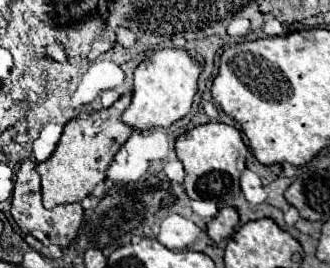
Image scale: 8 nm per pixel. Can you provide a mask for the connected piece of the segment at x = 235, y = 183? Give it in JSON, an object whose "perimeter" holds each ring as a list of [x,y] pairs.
{"perimeter":[[[225,123],[199,125],[177,137],[175,153],[185,167],[183,187],[191,199],[209,199],[223,205],[241,193],[239,177],[245,169],[245,157],[249,151],[235,127]]]}

